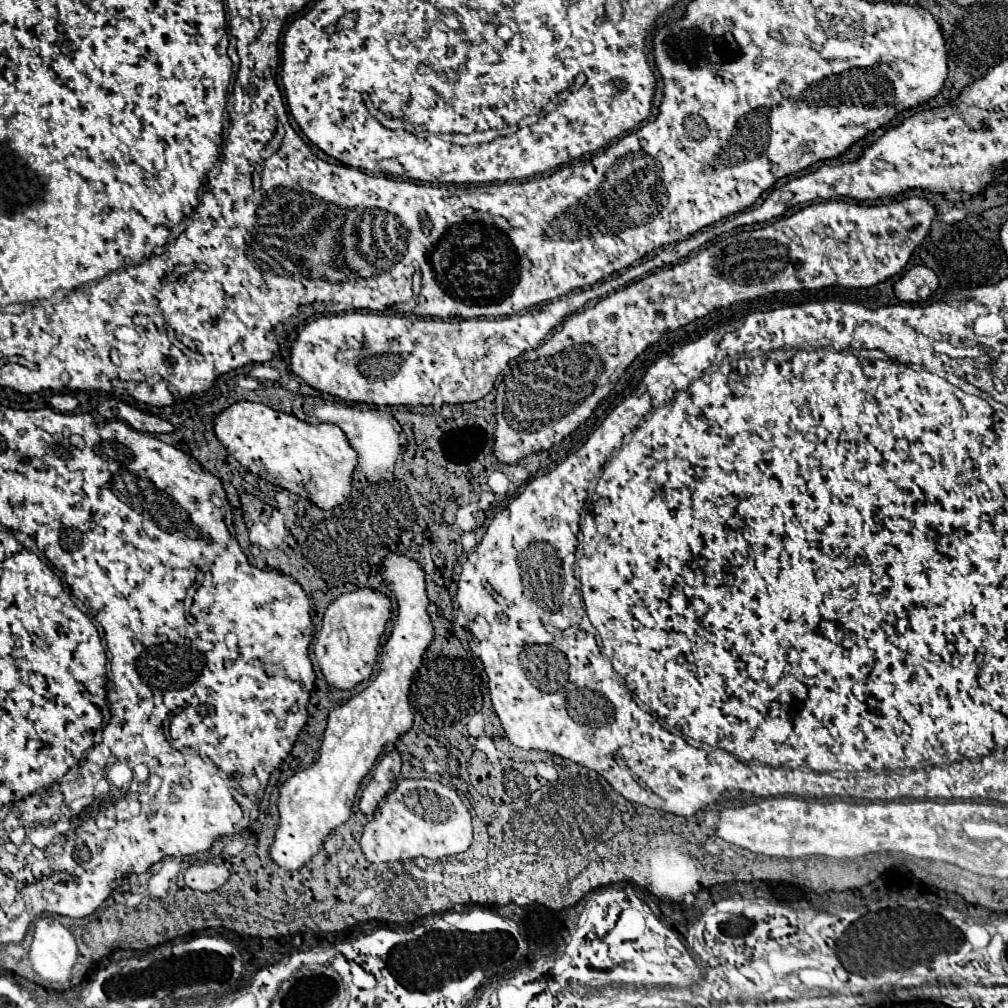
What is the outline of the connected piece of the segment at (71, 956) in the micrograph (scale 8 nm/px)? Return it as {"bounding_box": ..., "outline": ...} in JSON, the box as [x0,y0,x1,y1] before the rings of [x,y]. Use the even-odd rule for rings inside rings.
{"bounding_box":[29,917,77,983],"outline":[[[53,917],[35,921],[35,935],[29,949],[33,969],[47,981],[65,983],[77,961],[77,943],[67,927]]]}

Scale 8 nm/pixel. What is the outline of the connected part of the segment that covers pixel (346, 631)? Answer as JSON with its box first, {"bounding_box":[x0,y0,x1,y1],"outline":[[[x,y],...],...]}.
{"bounding_box":[315,589,391,689],"outline":[[[357,589],[337,597],[325,611],[323,627],[315,643],[317,663],[335,689],[353,689],[369,679],[375,667],[381,637],[391,621],[391,599],[377,589]]]}

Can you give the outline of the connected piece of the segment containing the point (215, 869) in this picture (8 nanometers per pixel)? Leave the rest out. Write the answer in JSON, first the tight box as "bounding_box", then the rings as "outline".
{"bounding_box":[185,863,229,891],"outline":[[[201,863],[185,869],[185,883],[193,891],[213,891],[229,879],[229,869],[223,863]]]}

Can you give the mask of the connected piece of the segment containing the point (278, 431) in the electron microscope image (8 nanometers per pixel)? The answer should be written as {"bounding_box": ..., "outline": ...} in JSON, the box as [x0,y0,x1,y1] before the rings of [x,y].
{"bounding_box":[213,401,357,509],"outline":[[[239,401],[213,417],[213,429],[219,443],[245,469],[273,485],[311,499],[321,509],[337,507],[351,489],[357,453],[349,447],[345,433],[337,425],[309,425],[263,403]]]}

